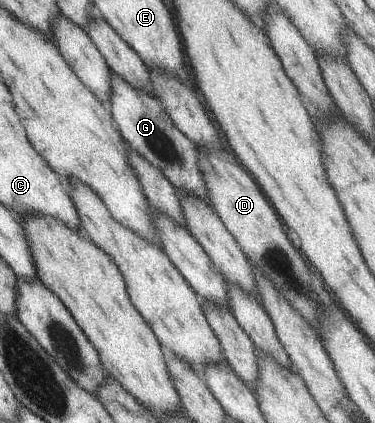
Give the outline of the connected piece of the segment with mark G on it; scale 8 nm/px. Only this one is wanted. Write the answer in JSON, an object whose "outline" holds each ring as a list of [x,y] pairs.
{"outline":[[[115,71],[110,72],[111,90],[107,102],[116,128],[133,150],[143,155],[165,175],[175,187],[208,202],[202,172],[198,165],[197,148],[174,124],[153,94],[146,93],[128,83]]]}

